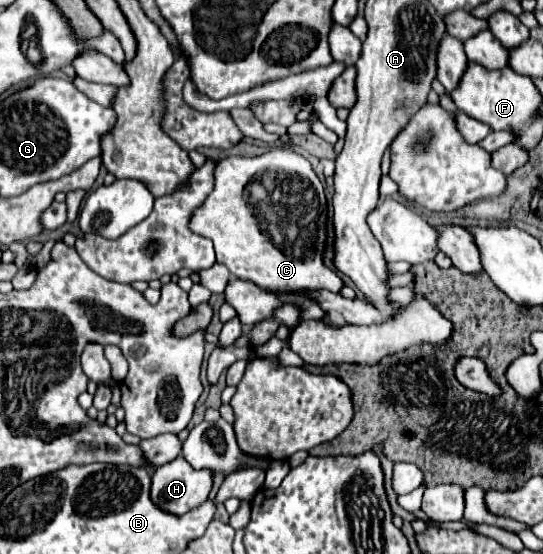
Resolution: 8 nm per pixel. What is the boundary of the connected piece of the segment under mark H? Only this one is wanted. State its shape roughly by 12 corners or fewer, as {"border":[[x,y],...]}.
{"border":[[182,456],[152,474],[152,502],[186,514],[210,494],[212,470]]}

